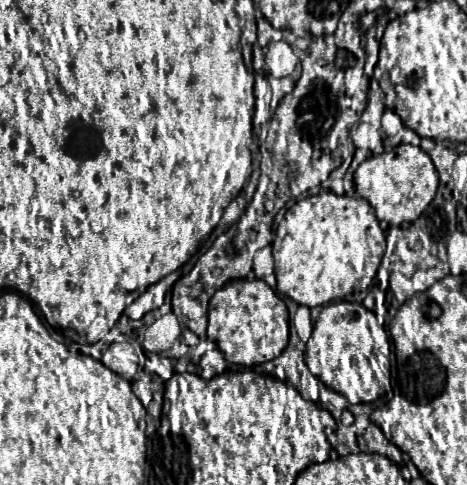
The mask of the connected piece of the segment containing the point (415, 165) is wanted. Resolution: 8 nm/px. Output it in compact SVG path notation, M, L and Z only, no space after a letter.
M400 144L358 164L354 170L354 186L358 196L370 202L378 220L390 226L400 226L402 222L416 222L424 210L428 210L438 194L438 172L428 154L418 146Z

